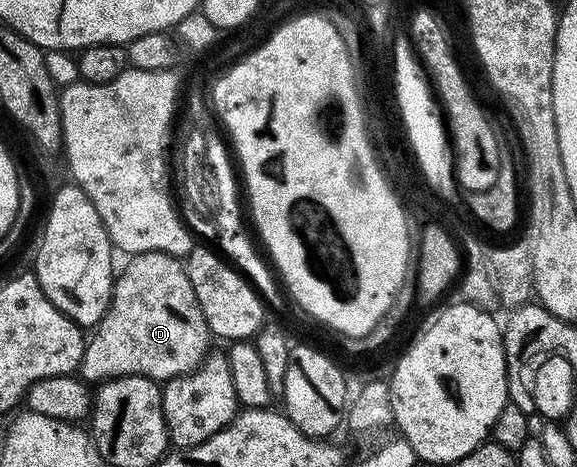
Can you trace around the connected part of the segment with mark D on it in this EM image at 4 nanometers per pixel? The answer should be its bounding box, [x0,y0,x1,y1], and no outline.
[79,252,211,384]

